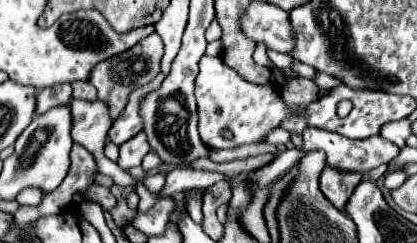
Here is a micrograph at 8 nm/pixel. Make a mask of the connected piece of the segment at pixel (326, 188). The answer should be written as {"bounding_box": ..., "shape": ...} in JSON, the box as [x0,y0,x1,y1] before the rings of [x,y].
{"bounding_box":[320,166,362,212],"shape":[[[326,166],[320,176],[320,190],[340,212],[346,212],[346,200],[352,196],[354,188],[360,182],[362,182],[362,176],[358,172],[346,174],[346,172],[338,172]]]}

